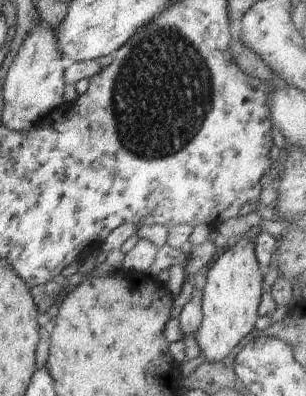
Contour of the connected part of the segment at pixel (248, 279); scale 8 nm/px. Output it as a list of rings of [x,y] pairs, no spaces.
[[[244,236],[231,242],[231,247],[204,270],[207,284],[202,289],[203,320],[195,334],[195,340],[205,361],[223,360],[240,341],[250,338],[250,333],[255,329],[262,296],[264,277],[259,272],[259,266],[254,241]]]

